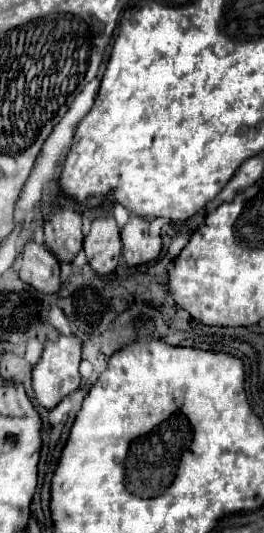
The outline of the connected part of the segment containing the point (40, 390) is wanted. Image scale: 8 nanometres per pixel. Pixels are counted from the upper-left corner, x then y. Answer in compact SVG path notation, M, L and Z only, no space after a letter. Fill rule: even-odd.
M61 335L57 341L47 341L39 363L33 367L33 393L41 407L53 409L67 395L79 389L79 363L81 363L81 341L77 337Z

